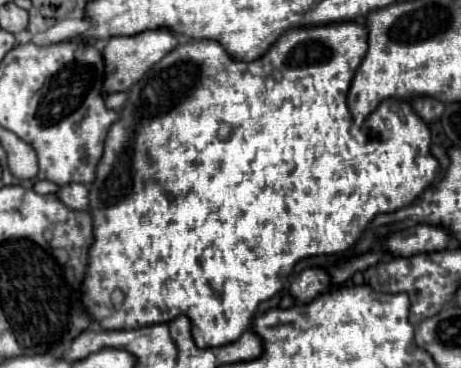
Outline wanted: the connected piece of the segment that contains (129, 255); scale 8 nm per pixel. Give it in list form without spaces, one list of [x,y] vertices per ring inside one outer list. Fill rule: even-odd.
[[[355,22],[289,30],[267,50],[263,58],[253,62],[233,62],[215,40],[185,40],[163,60],[159,60],[139,82],[135,82],[129,90],[127,102],[119,108],[119,118],[111,124],[107,132],[95,180],[89,184],[89,214],[93,218],[95,240],[89,248],[87,272],[79,286],[81,304],[87,314],[95,314],[93,320],[99,322],[103,330],[141,328],[149,324],[169,322],[185,314],[191,320],[195,346],[215,348],[231,344],[251,326],[251,318],[257,306],[283,290],[287,274],[293,272],[299,260],[309,256],[343,254],[361,238],[361,234],[377,214],[395,212],[415,202],[419,194],[433,182],[437,170],[437,160],[429,154],[431,134],[427,124],[411,110],[411,106],[399,100],[381,102],[381,106],[369,116],[365,126],[353,122],[347,110],[347,92],[365,52],[367,28]],[[223,124],[227,124],[225,136],[221,134]],[[369,128],[377,128],[377,132],[373,132],[373,138],[369,138]],[[113,298],[123,298],[121,306],[117,302],[111,302]]]

